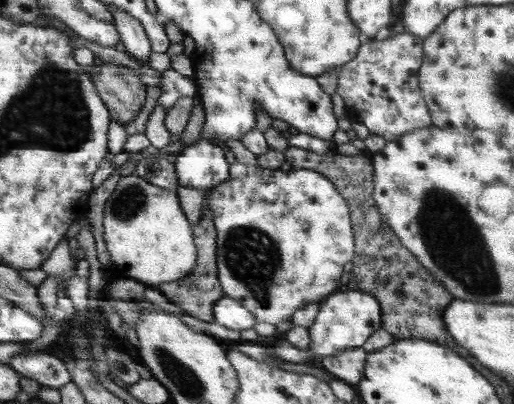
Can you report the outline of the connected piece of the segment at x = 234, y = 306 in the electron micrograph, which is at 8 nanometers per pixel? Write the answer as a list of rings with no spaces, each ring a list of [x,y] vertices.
[[[224,296],[216,302],[214,308],[215,321],[231,330],[247,330],[256,324],[256,317],[242,302]]]

